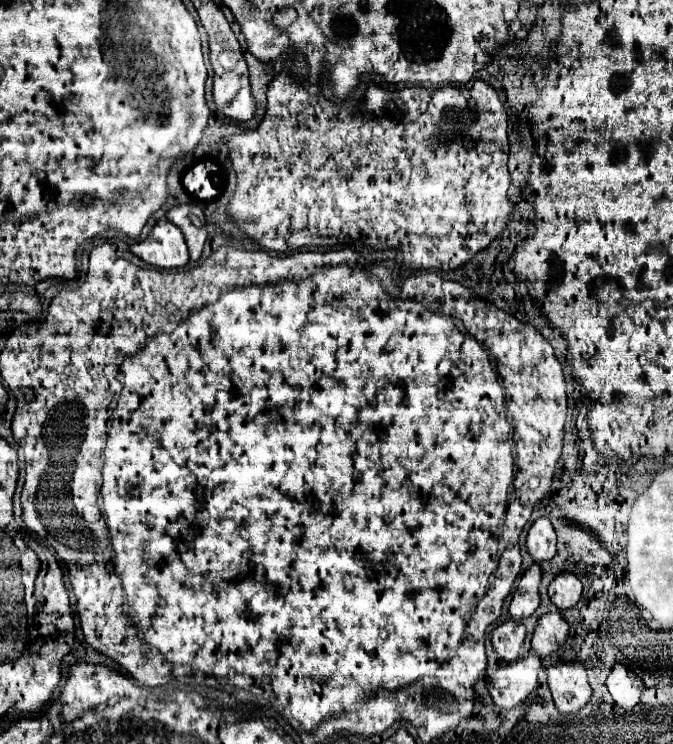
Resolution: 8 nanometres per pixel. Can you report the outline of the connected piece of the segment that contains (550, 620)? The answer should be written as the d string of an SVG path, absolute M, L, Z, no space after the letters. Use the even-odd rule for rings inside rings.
M560 612L542 614L532 636L532 648L536 650L538 656L548 656L564 644L566 636L568 636L568 622L560 616Z

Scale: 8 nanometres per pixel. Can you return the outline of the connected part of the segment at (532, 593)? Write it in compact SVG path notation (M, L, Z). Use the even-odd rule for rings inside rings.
M532 564L520 578L520 584L512 596L512 602L508 606L508 614L514 620L524 620L530 614L534 614L534 610L540 604L540 594L538 594L538 586L540 586L540 578L542 578L542 570L540 564Z

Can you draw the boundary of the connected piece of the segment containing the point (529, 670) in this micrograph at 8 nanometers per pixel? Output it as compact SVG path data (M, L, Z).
M528 656L500 666L488 676L488 692L496 706L514 708L522 704L538 688L538 670L542 662L538 656Z

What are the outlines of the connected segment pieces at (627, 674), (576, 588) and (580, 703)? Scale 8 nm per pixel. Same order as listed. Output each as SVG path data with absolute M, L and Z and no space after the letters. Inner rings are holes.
M616 664L606 680L606 686L614 698L614 702L624 708L630 710L640 702L640 696L644 692L644 682L640 676L634 674L632 668L624 666L624 664Z
M560 572L548 586L548 596L560 610L576 606L580 594L582 594L582 584L572 572Z
M582 662L562 664L560 668L548 668L548 688L558 712L578 712L590 698L592 688L588 684L586 668Z

